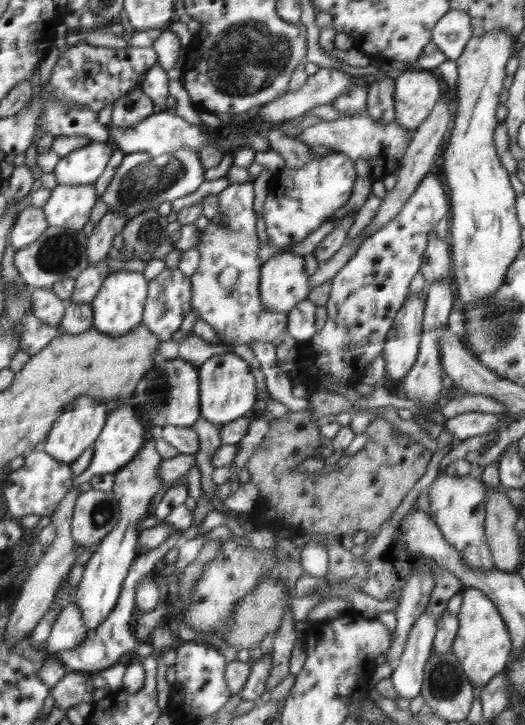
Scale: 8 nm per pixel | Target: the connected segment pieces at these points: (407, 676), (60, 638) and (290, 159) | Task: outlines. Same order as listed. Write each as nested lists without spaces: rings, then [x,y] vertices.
[[[425,609],[408,631],[405,649],[390,676],[398,697],[411,699],[421,694],[424,667],[433,650],[437,624],[438,617],[426,614]]]
[[[74,602],[68,603],[54,620],[54,625],[47,638],[47,651],[56,654],[60,650],[77,647],[86,635],[87,628],[82,622],[80,609]]]
[[[276,127],[269,129],[267,138],[270,149],[278,152],[286,162],[286,169],[302,168],[308,164],[313,155],[309,147],[297,139],[284,135]]]

